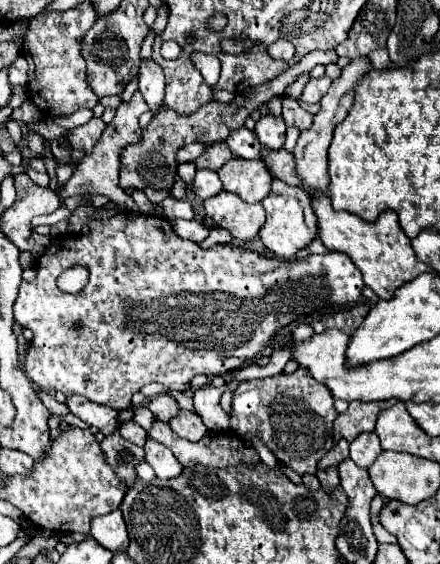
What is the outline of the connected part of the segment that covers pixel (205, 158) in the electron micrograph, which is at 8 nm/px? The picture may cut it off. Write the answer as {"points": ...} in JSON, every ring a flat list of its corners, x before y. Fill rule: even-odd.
{"points":[[218,142,218,144,210,144,206,146,204,154,200,154,194,164,198,168,208,168,208,170,218,170,224,162,228,162,232,158,232,150,228,148,226,142]]}

